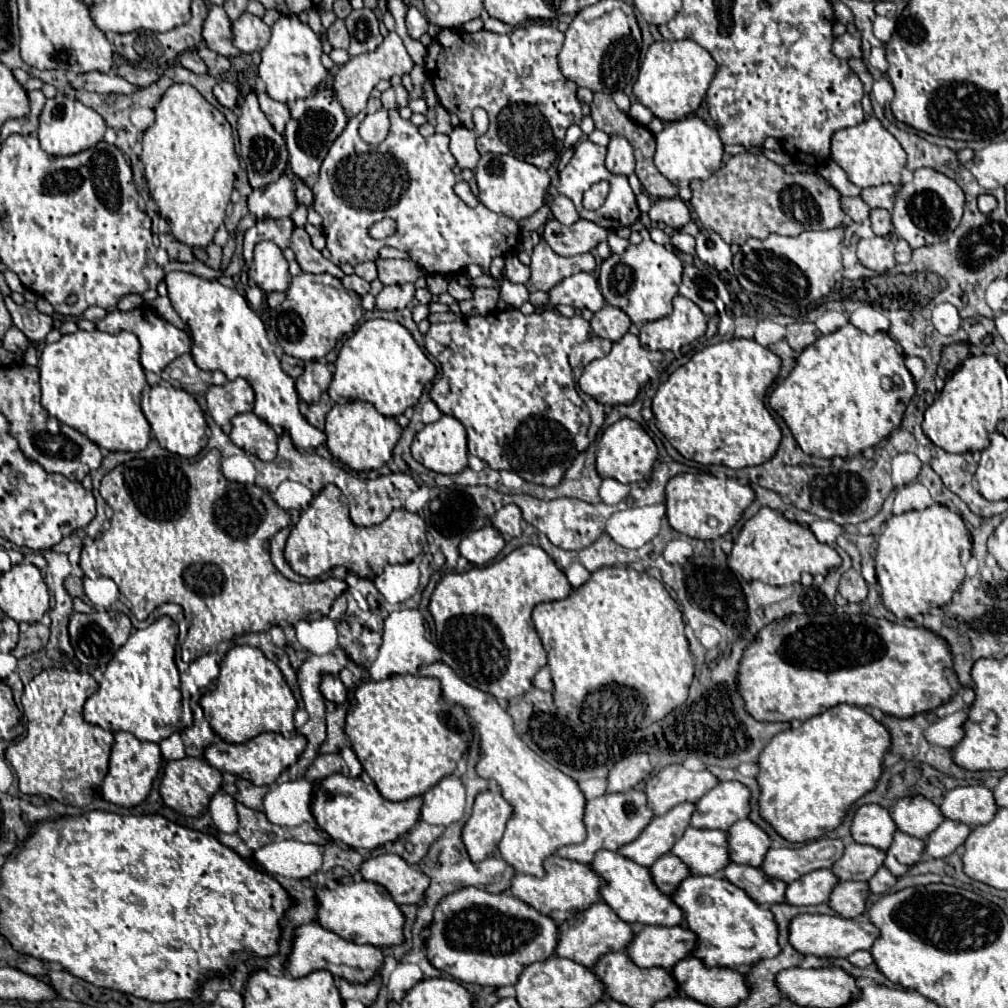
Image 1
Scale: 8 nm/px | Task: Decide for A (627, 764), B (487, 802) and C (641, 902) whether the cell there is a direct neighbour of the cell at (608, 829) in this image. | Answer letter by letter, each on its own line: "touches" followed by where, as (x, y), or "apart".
A: touches (622, 792)
B: apart
C: touches (599, 850)

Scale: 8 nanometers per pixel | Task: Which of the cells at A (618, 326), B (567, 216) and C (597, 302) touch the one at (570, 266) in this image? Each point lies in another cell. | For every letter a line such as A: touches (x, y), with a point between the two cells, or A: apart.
A: apart
B: apart
C: touches (570, 276)

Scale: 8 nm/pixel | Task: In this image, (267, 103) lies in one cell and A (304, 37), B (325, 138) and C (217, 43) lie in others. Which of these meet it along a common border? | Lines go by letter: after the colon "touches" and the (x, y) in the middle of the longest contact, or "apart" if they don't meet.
A: touches (273, 98)
B: touches (288, 119)
C: apart

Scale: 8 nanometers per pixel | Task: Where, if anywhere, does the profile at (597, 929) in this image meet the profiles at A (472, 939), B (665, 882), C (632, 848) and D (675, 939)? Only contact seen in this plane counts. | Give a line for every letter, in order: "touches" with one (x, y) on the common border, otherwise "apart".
A: touches (555, 938)
B: apart
C: apart
D: touches (630, 941)

